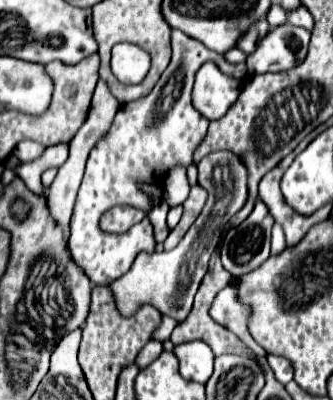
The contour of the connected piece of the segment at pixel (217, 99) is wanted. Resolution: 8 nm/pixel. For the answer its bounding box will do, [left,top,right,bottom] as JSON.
[191,62,242,121]

